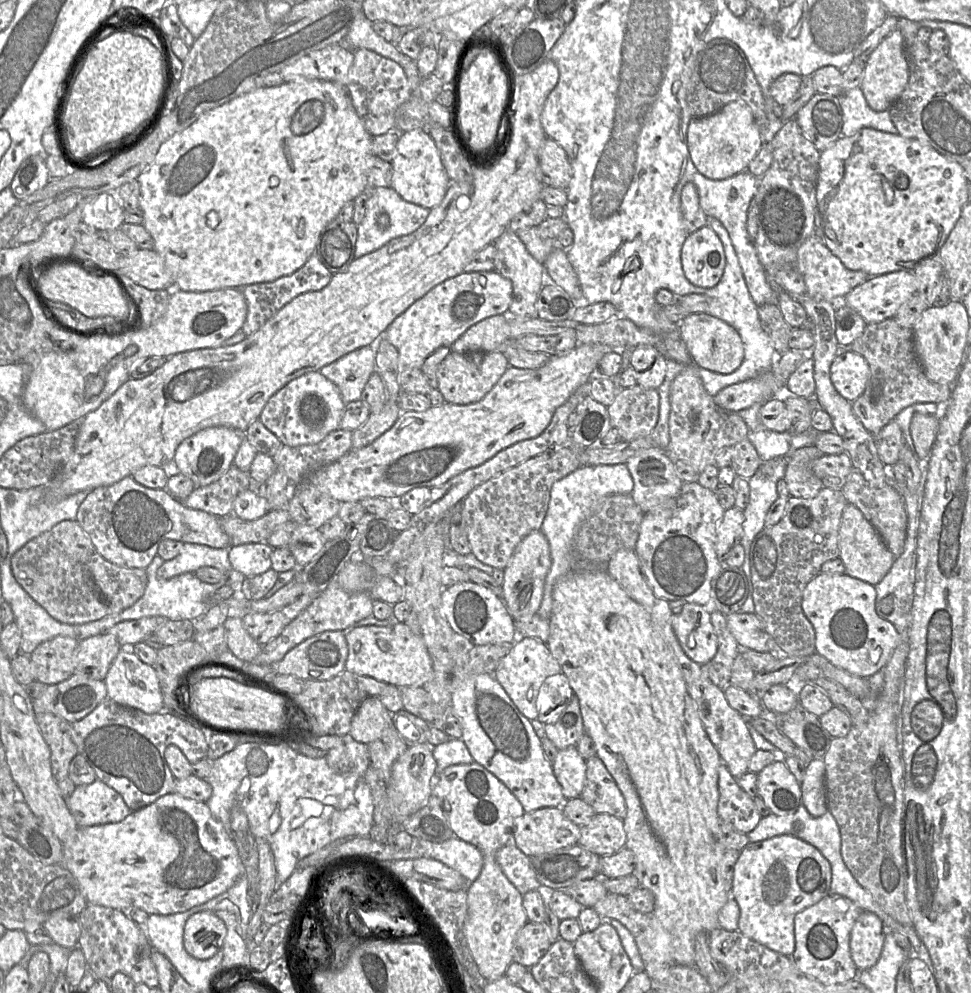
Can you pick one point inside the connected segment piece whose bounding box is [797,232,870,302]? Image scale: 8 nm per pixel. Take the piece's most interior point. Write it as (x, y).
(826, 278)

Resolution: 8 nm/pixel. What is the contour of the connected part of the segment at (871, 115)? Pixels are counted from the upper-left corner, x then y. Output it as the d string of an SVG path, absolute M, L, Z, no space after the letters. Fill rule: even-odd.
M860 87L842 94L840 104L843 113L842 136L852 136L863 128L898 134L889 111L877 112L871 109Z

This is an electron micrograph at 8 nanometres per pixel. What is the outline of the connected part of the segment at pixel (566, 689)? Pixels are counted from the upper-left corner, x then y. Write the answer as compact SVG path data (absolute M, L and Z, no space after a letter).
M563 673L546 678L537 697L537 719L544 724L553 722L573 697L574 691Z

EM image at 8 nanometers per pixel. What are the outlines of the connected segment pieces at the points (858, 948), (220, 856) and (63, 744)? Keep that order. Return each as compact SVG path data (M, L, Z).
M870 911L856 919L849 939L850 954L859 971L874 966L883 949L886 929L882 920Z
M174 791L132 811L118 823L79 827L64 842L61 865L75 877L87 904L117 909L128 916L133 908L161 915L187 911L226 892L243 874L229 831L212 815L208 805Z
M50 712L37 713L36 722L50 747L51 770L59 783L68 776L70 762L79 754L69 732L69 723Z

